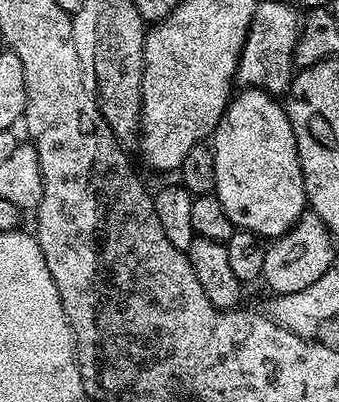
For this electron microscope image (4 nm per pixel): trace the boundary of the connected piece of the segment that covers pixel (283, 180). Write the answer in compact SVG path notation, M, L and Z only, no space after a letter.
M245 88L230 101L225 115L211 135L215 156L215 191L219 204L229 211L231 224L239 230L249 230L258 239L282 238L307 210L303 172L297 155L295 132L285 114L284 105L266 90Z

